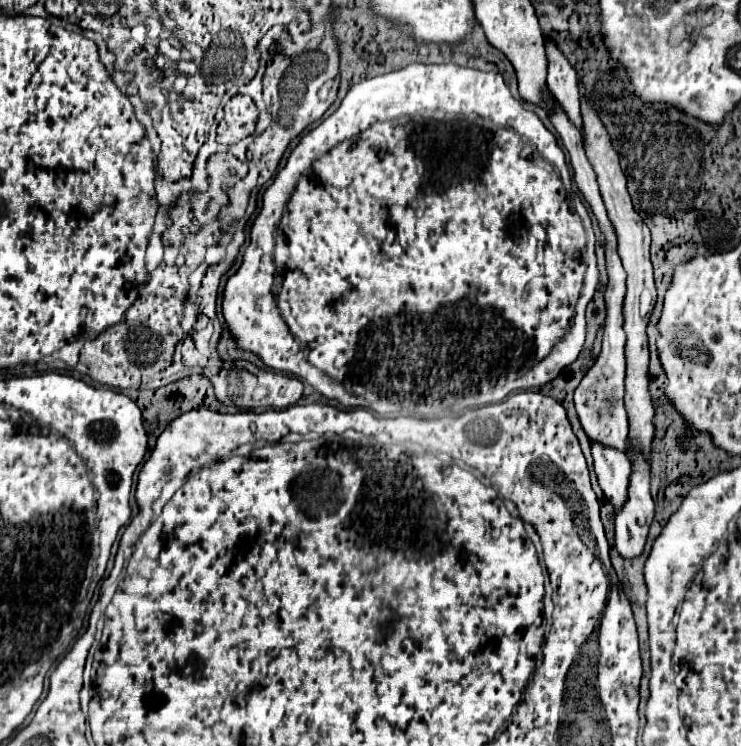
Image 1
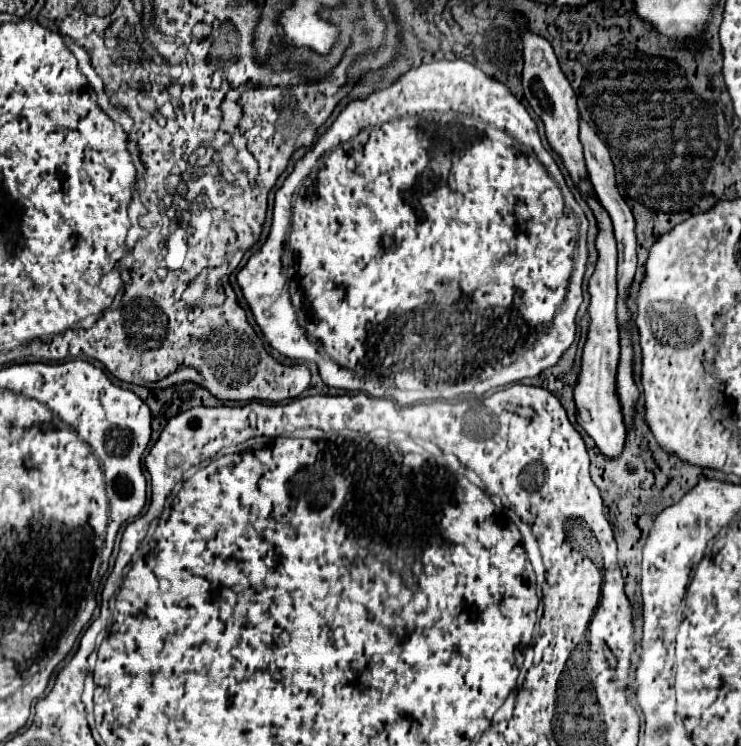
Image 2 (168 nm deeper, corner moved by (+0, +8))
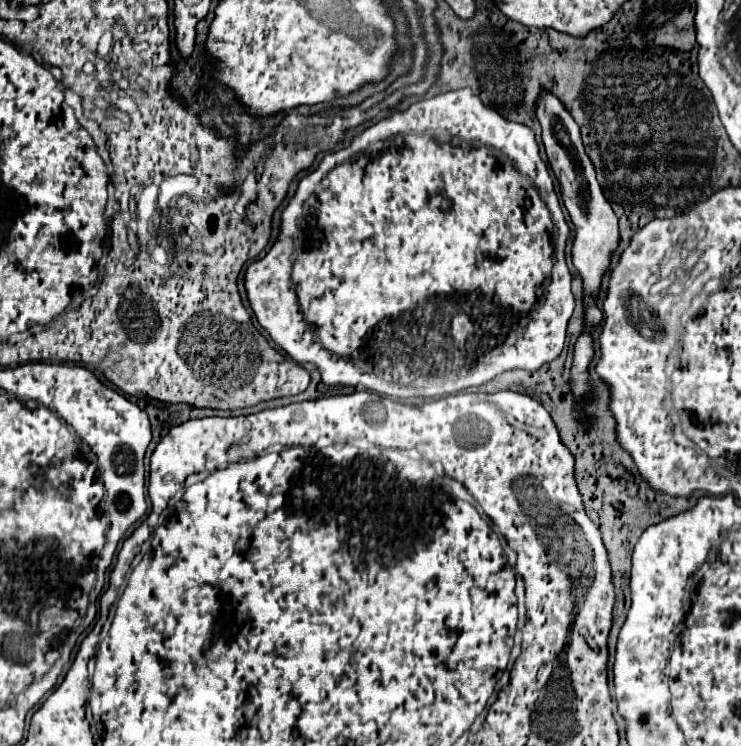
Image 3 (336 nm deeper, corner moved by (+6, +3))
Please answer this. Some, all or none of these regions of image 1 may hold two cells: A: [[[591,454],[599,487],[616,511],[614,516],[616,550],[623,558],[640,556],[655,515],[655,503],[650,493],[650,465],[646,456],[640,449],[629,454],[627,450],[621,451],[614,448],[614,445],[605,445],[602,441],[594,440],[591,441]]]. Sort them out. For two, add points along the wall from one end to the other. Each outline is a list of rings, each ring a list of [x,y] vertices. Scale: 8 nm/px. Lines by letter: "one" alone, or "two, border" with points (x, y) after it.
A: two, border (630, 454), (628, 456), (630, 475), (626, 489), (626, 498), (617, 511)

